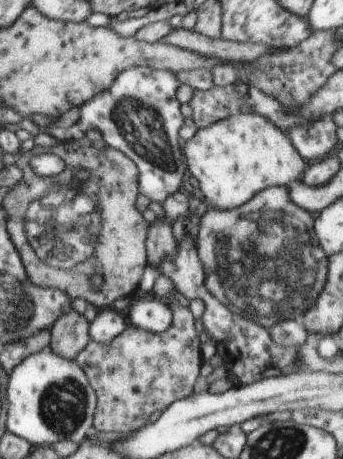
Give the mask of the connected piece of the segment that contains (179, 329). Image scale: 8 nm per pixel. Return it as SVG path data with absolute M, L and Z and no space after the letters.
M177 301L169 305L170 312L172 313L172 322L163 333L151 333L132 325L127 326L126 330L119 334L112 342L100 344L90 341L87 347L74 359L74 361L81 366L85 376L91 384L91 388L97 392L97 398L100 398L100 406L97 406L99 413L97 414L97 432L131 432L141 428L142 426L149 426L149 422L153 422L153 414L163 414L165 409L169 406L179 402L182 398L187 398L190 394L197 394L197 382L201 380L201 370L205 370L205 342L201 342L201 330L197 330L197 314L193 314L193 310L189 306L181 306Z

